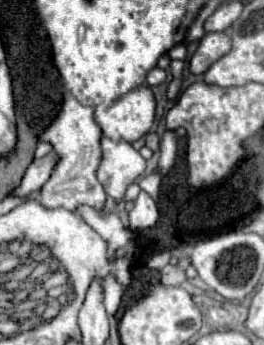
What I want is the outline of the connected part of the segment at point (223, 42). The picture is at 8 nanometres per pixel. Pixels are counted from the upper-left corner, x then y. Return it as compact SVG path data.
M206 33L200 39L198 49L190 57L190 63L188 63L190 73L196 77L204 75L210 69L210 65L214 65L222 55L230 51L230 45L232 41L226 33Z

